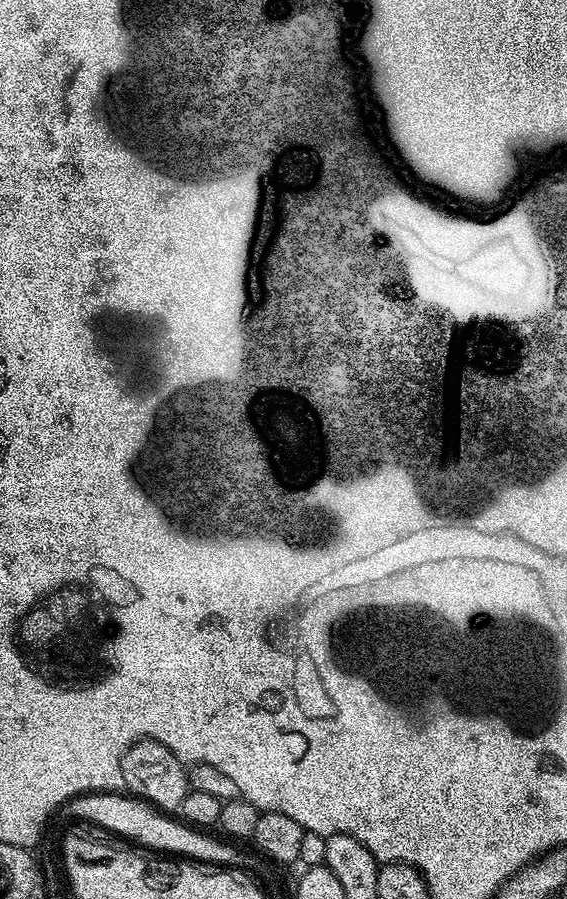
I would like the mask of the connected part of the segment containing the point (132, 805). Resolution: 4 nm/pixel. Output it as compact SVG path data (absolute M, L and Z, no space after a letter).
M90 792L87 796L76 796L68 801L66 811L80 824L93 824L100 833L110 838L110 843L119 848L125 847L132 840L168 840L172 844L172 858L184 858L184 848L220 848L223 839L208 836L207 831L197 830L158 808L147 804L145 800L137 800L131 794L120 792Z

